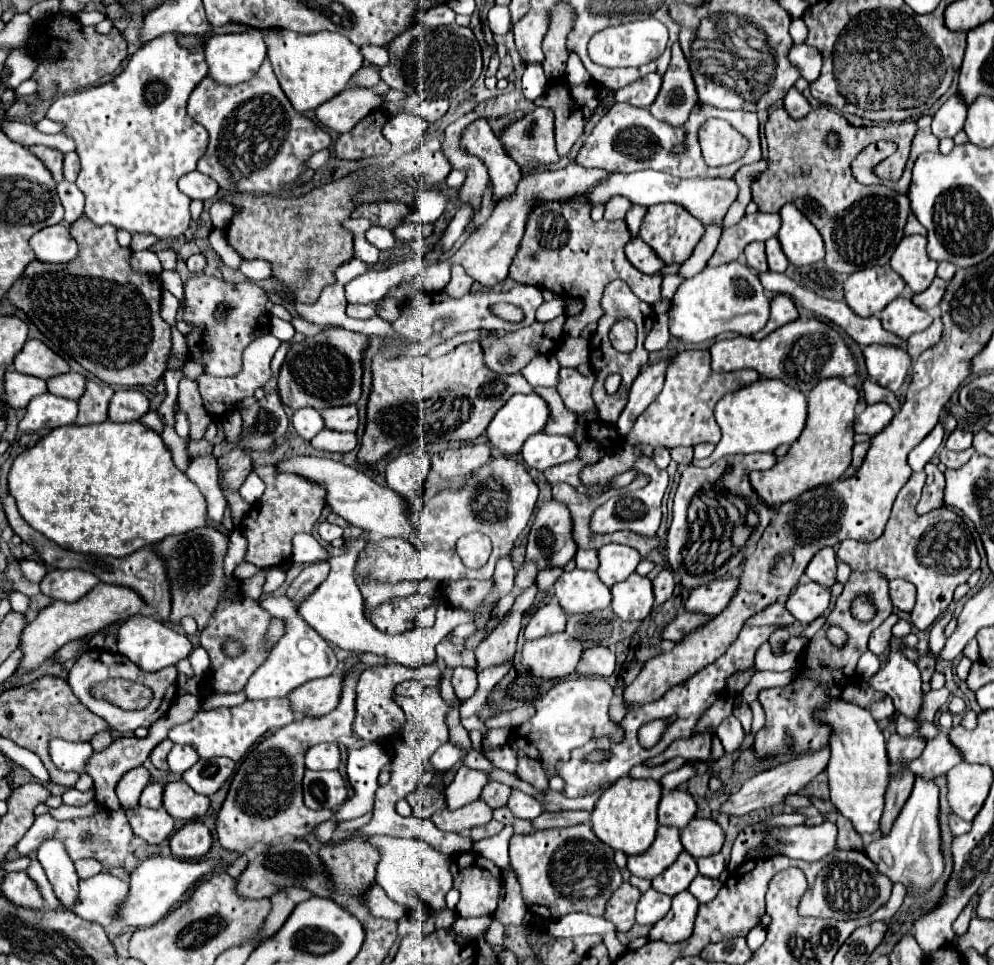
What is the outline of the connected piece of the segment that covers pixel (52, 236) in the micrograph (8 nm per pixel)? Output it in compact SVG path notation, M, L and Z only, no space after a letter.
M61 224L39 230L31 236L29 244L41 262L69 262L77 258L77 242Z

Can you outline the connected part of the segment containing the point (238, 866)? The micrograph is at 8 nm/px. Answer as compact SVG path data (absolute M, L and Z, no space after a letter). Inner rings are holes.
M241 854L241 856L237 856L237 860L235 862L231 862L229 866L227 866L227 874L229 876L233 876L233 878L237 878L243 870L245 870L245 864L247 864L247 856L245 854Z

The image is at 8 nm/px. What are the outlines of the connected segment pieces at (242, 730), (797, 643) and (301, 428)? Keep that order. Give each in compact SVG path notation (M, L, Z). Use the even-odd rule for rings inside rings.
M273 698L273 700L247 700L241 706L233 708L217 708L209 712L197 712L189 722L173 726L167 738L173 744L189 744L197 750L201 758L227 756L231 760L239 760L261 736L269 730L279 730L295 720L295 712L291 708L289 698Z
M789 638L785 644L783 644L783 648L781 648L781 652L797 652L797 654L801 654L803 652L803 648L805 648L805 644L807 644L807 638Z
M299 408L293 412L293 426L297 430L297 434L303 440L311 440L315 434L319 434L323 430L323 418L319 414L319 410L313 408Z

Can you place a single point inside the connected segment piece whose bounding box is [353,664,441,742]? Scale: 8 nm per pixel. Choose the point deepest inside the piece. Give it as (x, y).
(378, 715)

